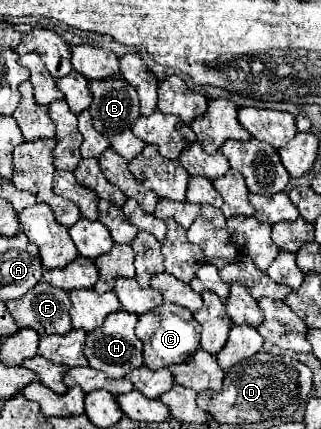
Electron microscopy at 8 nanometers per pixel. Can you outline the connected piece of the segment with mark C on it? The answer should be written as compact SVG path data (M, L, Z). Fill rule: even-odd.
M161 304L157 310L149 310L149 314L139 316L135 334L139 340L143 340L143 358L145 366L151 370L169 366L169 364L179 364L187 362L191 354L199 350L199 324L195 322L193 314L185 310L183 306L177 304Z

